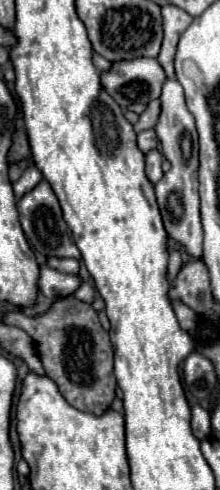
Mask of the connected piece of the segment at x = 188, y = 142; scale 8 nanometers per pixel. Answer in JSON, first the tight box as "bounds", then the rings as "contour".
{"bounds":[155,81,203,257],"contour":[[[167,81],[163,85],[161,93],[161,115],[155,125],[157,137],[161,141],[161,151],[169,159],[171,169],[163,175],[163,179],[155,185],[157,203],[161,209],[161,217],[165,223],[165,229],[169,237],[177,239],[185,245],[185,249],[193,257],[201,257],[201,241],[203,241],[203,229],[201,229],[201,217],[199,217],[199,179],[197,179],[197,163],[199,163],[199,139],[195,129],[195,119],[189,113],[183,97],[183,87],[179,81]]]}

